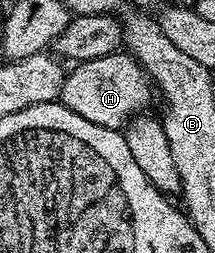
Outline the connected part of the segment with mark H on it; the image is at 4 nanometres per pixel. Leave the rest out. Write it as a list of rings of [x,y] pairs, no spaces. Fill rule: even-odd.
[[[111,55],[77,64],[73,73],[65,78],[62,91],[70,108],[90,123],[117,130],[123,128],[132,117],[145,114],[149,110],[146,108],[150,105],[150,93],[152,97],[152,82],[136,58],[131,55],[124,57],[121,61],[121,56]]]

